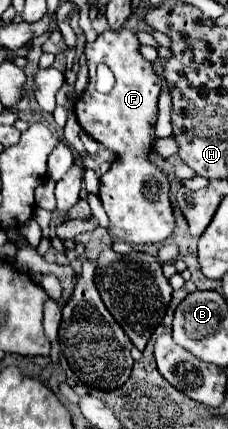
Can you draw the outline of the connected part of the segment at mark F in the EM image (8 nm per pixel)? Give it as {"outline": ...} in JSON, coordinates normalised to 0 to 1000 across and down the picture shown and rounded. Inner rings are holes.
{"outline":[[[474,70],[447,75],[412,98],[377,103],[368,131],[395,159],[395,191],[325,242],[351,294],[430,333],[518,359],[518,373],[439,415],[430,448],[482,513],[474,545],[596,573],[719,564],[763,536],[763,499],[737,466],[737,415],[649,373],[649,354],[675,336],[667,294],[684,284],[702,182],[667,163],[667,149],[623,135],[605,107],[614,98],[579,70]],[[500,84],[526,84],[526,107],[518,89]],[[430,149],[465,149],[509,177],[509,196],[474,219],[439,219],[412,205]]]}

